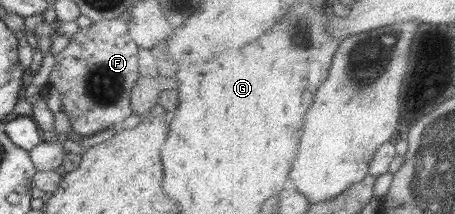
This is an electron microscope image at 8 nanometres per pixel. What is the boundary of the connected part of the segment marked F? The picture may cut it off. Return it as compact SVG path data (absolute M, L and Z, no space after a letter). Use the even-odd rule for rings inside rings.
M126 17L93 22L73 34L64 50L54 55L55 64L44 88L54 88L60 93L60 111L69 116L72 133L77 138L118 128L132 115L132 87L140 79L139 46L128 29Z

